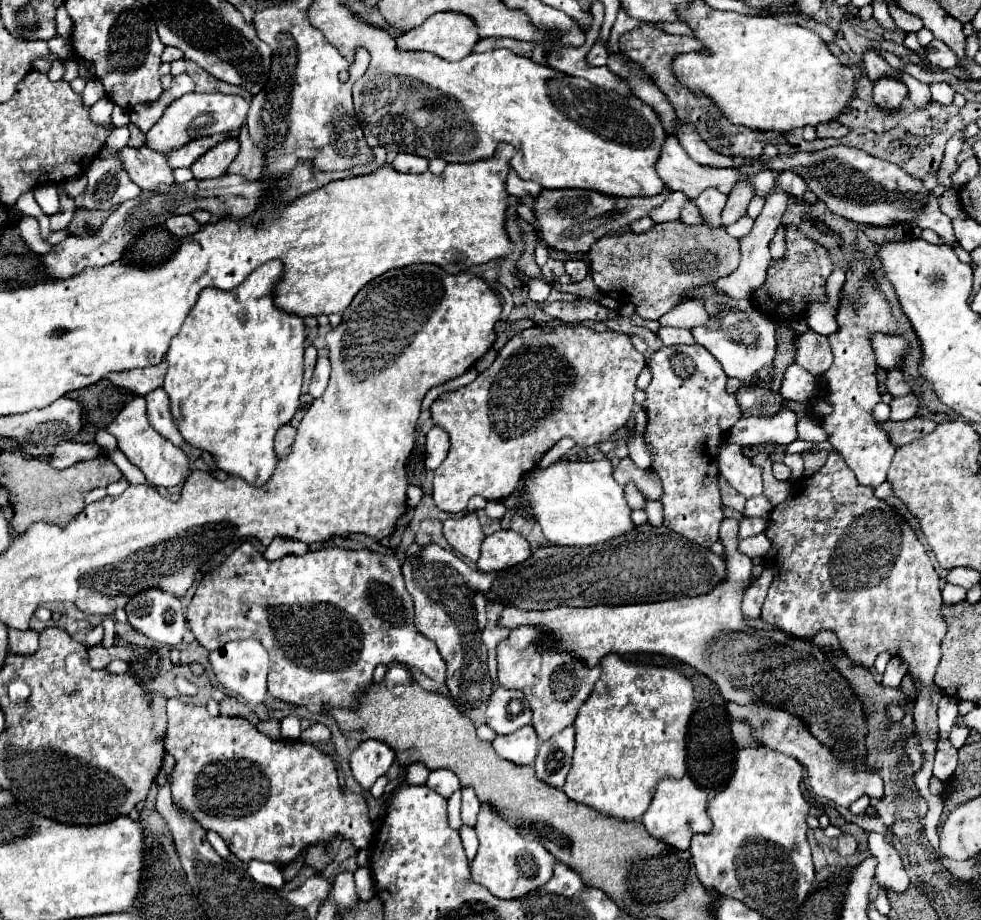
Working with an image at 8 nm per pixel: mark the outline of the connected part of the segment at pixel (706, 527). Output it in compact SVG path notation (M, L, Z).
M692 343L662 347L652 355L648 367L652 373L652 381L644 389L646 399L642 403L642 409L648 415L644 441L652 455L652 469L658 473L664 489L664 495L660 499L664 505L664 525L698 545L712 547L712 543L716 543L718 539L718 529L724 519L716 455L718 449L726 443L728 429L742 417L742 409L736 401L736 395L728 395L726 391L728 377L722 371L720 363L702 345Z

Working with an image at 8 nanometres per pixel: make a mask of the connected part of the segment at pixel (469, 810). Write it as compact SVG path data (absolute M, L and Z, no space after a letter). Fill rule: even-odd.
M464 787L462 789L462 821L464 821L464 825L468 825L468 827L476 825L478 809L480 809L478 797L472 793L472 789Z

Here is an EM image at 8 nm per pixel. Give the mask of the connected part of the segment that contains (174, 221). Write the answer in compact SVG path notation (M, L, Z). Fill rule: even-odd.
M172 215L172 217L168 217L168 221L166 221L166 229L168 229L172 235L180 237L180 235L196 233L196 231L200 229L200 225L198 225L198 221L196 221L192 215Z

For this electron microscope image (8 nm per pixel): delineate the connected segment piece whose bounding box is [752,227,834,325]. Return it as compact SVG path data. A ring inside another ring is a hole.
M796 227L786 229L786 253L782 259L772 259L766 281L760 289L752 293L752 303L760 307L762 313L776 325L792 323L794 319L802 319L808 305L812 301L824 303L826 301L826 279L834 271L834 265L828 257L828 251L820 247L816 241L802 235Z

